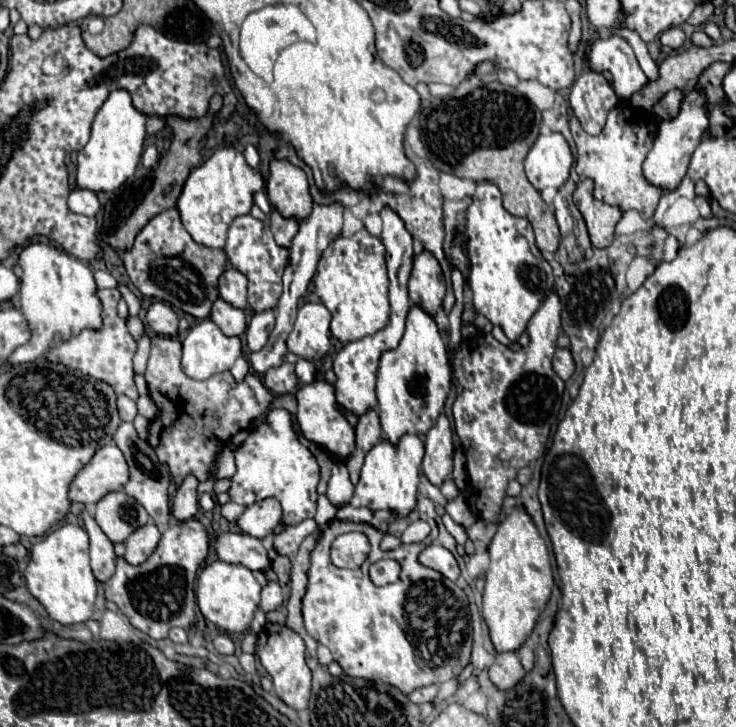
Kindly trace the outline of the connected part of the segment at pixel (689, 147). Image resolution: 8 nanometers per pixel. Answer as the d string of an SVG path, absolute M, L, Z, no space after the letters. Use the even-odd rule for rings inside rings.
M687 90L681 112L675 118L661 122L657 138L653 142L653 148L649 150L649 154L647 154L645 162L643 162L643 176L645 176L645 180L649 184L653 184L653 186L657 186L657 188L661 188L665 192L677 190L679 182L687 174L687 166L689 166L693 150L697 148L703 132L709 128L705 106L707 106L707 98L703 96L703 92Z

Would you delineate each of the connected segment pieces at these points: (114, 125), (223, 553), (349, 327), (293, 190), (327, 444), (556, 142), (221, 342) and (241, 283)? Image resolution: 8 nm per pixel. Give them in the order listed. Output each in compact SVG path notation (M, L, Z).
M113 90L95 116L89 142L79 152L77 186L93 192L117 190L129 176L133 176L141 160L143 142L145 142L145 114L133 106L131 94L127 90Z
M223 532L215 540L217 556L223 562L243 564L249 570L267 570L271 566L261 540L243 532Z
M365 228L353 236L339 234L323 252L313 276L315 292L331 312L331 334L343 344L379 332L389 320L389 278L385 268L385 246Z
M273 158L269 162L265 190L269 202L283 212L283 216L295 216L297 220L303 220L303 216L311 212L313 198L309 194L307 174L299 166L293 166L287 158Z
M315 380L297 390L297 426L301 434L327 450L335 462L345 462L355 450L355 430L345 416L335 408L335 390L327 380Z
M539 134L525 158L525 172L537 190L543 190L547 186L559 188L569 178L571 164L571 148L563 134Z
M203 318L189 328L183 340L183 372L195 380L207 380L217 372L225 372L241 356L241 338L225 336L221 328Z
M227 266L227 270L219 278L219 296L231 302L235 308L247 308L247 276L239 270Z

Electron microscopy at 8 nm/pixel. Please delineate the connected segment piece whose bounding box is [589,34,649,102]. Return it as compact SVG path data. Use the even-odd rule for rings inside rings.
M617 34L595 40L589 48L589 64L595 72L609 70L613 76L615 94L627 102L649 82L639 68L631 46Z

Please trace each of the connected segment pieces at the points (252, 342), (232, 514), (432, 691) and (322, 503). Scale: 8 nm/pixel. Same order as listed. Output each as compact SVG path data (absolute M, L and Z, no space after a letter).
M275 310L253 314L247 328L247 346L251 352L257 352L267 344L273 326L275 326Z
M227 502L227 504L221 506L221 514L223 514L223 518L227 518L229 522L235 522L243 512L245 512L245 506L235 504L235 502Z
M431 684L431 686L425 686L425 688L419 688L415 692L411 692L411 700L415 700L415 704L423 704L423 702L429 702L437 696L437 684Z
M321 494L319 502L317 502L317 514L315 514L315 520L319 522L319 526L327 524L327 520L333 520L335 512L337 512L337 508L327 500L327 496Z

